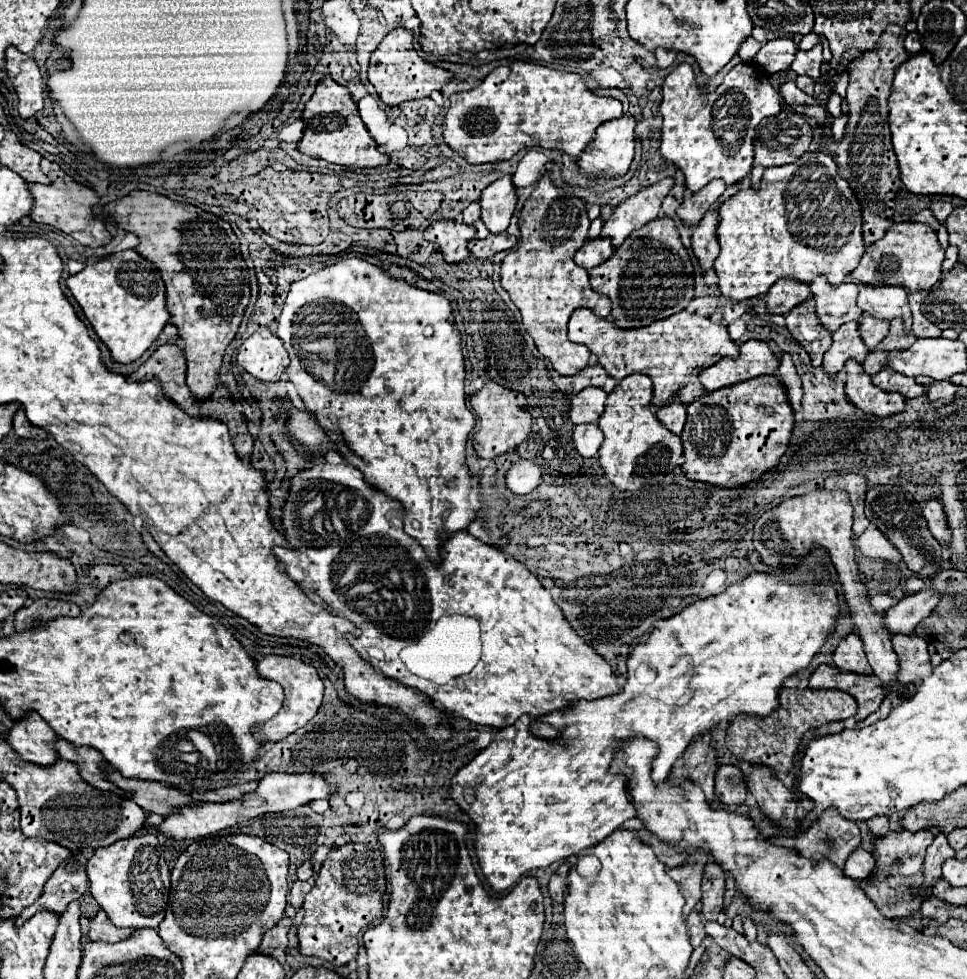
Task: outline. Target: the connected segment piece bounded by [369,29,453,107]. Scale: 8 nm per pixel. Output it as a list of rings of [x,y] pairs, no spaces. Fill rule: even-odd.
[[[393,29],[391,33],[387,33],[379,47],[373,51],[369,63],[369,81],[375,87],[379,99],[389,107],[409,99],[429,97],[433,91],[441,89],[451,77],[453,75],[449,71],[439,69],[417,55],[417,51],[413,49],[413,33],[407,29]]]

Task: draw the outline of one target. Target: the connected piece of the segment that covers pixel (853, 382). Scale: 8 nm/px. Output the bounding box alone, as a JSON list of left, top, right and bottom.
[845,359,905,417]

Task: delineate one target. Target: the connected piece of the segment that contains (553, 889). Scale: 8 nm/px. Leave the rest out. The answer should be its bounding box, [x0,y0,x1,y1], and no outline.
[549,863,569,903]

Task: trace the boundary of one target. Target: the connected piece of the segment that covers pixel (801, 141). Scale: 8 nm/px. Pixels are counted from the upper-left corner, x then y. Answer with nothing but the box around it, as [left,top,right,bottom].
[751,111,813,189]

